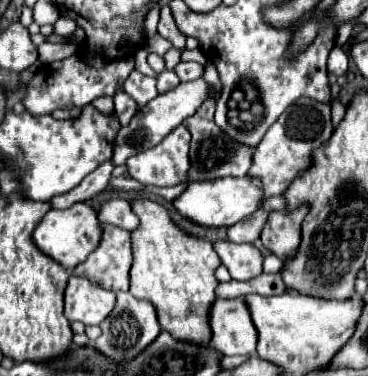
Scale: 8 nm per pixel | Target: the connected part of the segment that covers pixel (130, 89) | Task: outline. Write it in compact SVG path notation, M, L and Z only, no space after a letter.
M132 70L130 76L128 76L128 80L126 80L126 84L124 84L124 92L128 96L132 96L138 102L138 108L140 108L148 100L152 100L154 96L158 96L156 78L150 78L150 76L144 76L138 70Z

